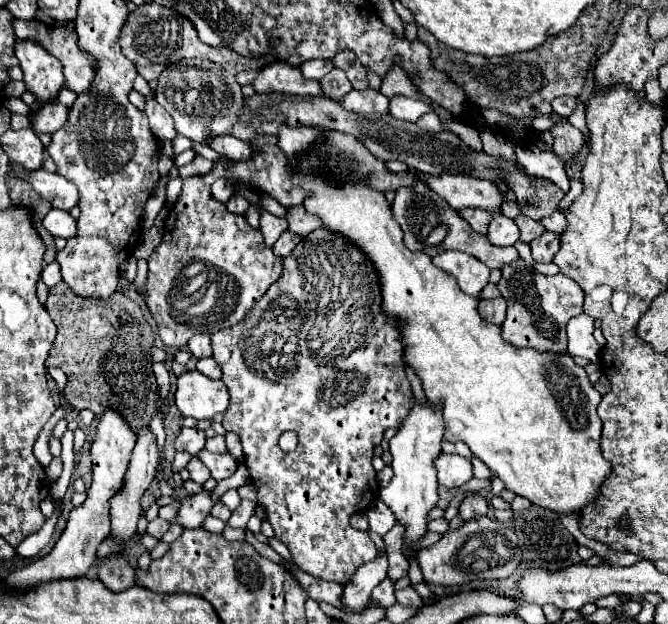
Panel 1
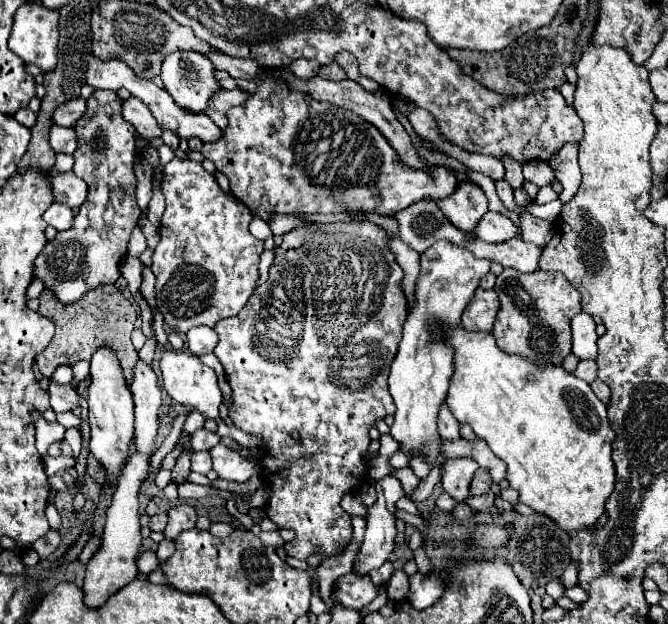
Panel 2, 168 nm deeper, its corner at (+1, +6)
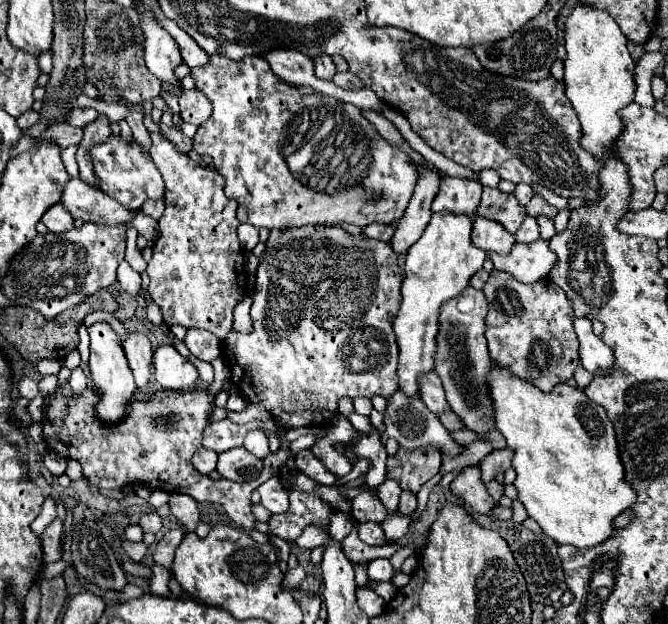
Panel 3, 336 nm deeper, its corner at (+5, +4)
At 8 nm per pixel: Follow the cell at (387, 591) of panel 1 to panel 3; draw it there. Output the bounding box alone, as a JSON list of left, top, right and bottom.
[368,558,394,580]

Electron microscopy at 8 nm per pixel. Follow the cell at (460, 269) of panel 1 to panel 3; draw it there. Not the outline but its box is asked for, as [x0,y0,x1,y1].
[394,214,486,398]

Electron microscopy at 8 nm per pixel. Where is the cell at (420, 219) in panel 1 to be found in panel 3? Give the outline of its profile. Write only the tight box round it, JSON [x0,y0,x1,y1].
[486,238,554,284]

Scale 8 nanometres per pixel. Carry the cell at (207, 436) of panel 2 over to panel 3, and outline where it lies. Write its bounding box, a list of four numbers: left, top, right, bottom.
[202,418,279,452]

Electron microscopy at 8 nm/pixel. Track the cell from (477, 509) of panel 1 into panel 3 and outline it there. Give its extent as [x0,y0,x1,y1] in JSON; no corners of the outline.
[478,448,512,482]

